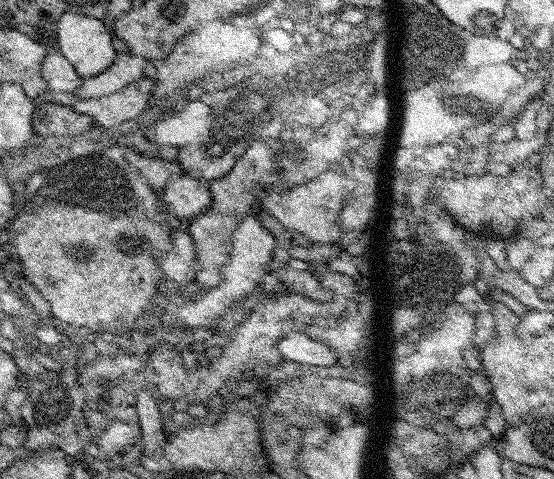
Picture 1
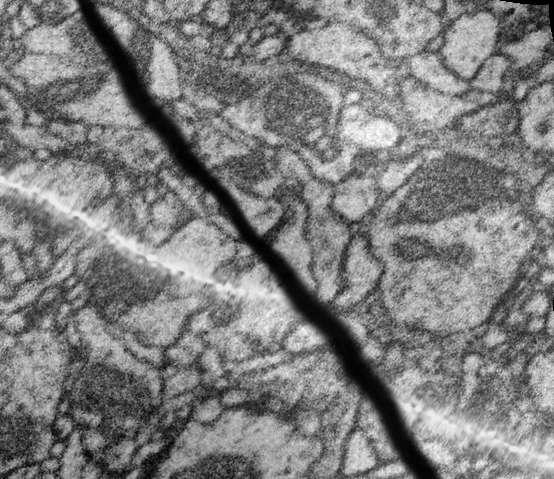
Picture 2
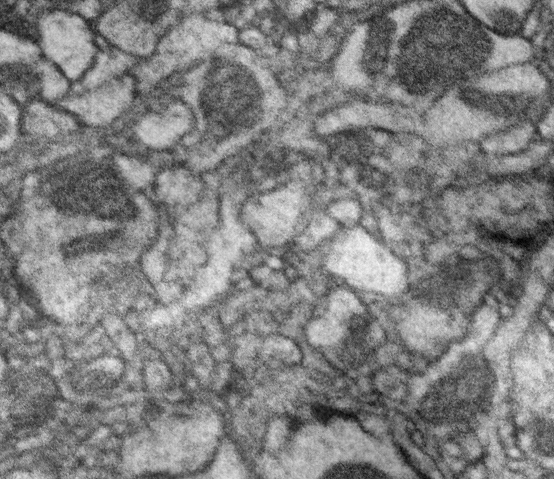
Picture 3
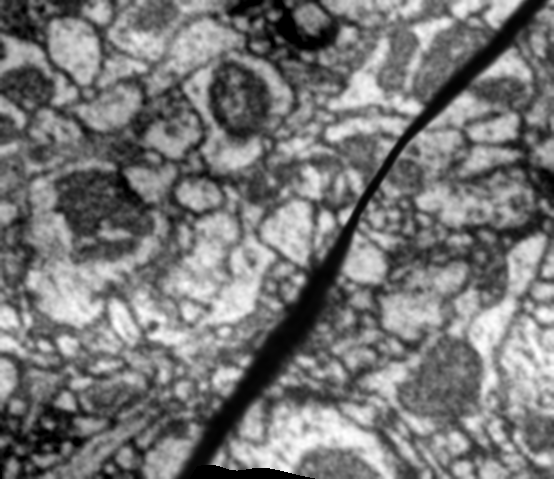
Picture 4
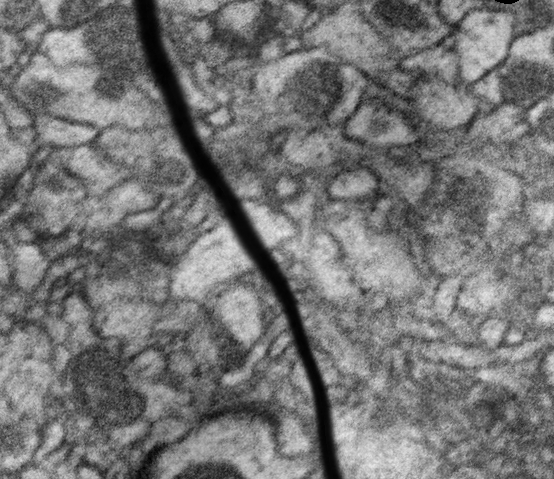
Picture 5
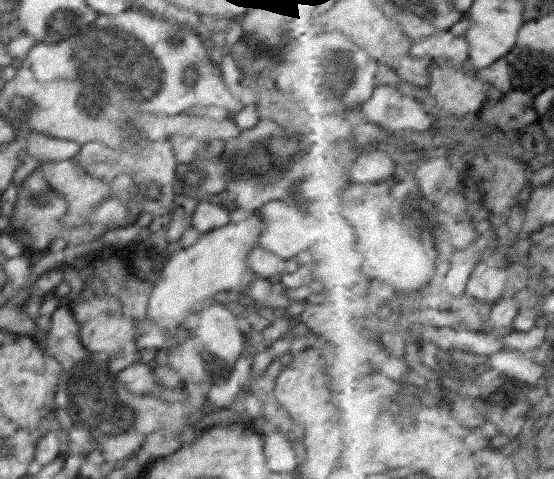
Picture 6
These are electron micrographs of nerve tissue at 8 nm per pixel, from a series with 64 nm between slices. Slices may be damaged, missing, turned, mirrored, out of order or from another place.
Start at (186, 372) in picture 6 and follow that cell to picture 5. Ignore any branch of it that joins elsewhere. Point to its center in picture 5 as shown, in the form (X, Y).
(224, 337)

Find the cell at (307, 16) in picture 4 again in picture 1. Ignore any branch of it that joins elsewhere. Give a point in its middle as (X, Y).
(328, 1)

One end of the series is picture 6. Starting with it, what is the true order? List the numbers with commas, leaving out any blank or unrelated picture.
6, 5, 4, 3, 2, 1

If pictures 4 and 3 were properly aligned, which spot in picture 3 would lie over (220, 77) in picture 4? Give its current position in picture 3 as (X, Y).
(209, 69)

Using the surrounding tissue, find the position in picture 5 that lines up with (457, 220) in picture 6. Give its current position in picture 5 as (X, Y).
(447, 233)

